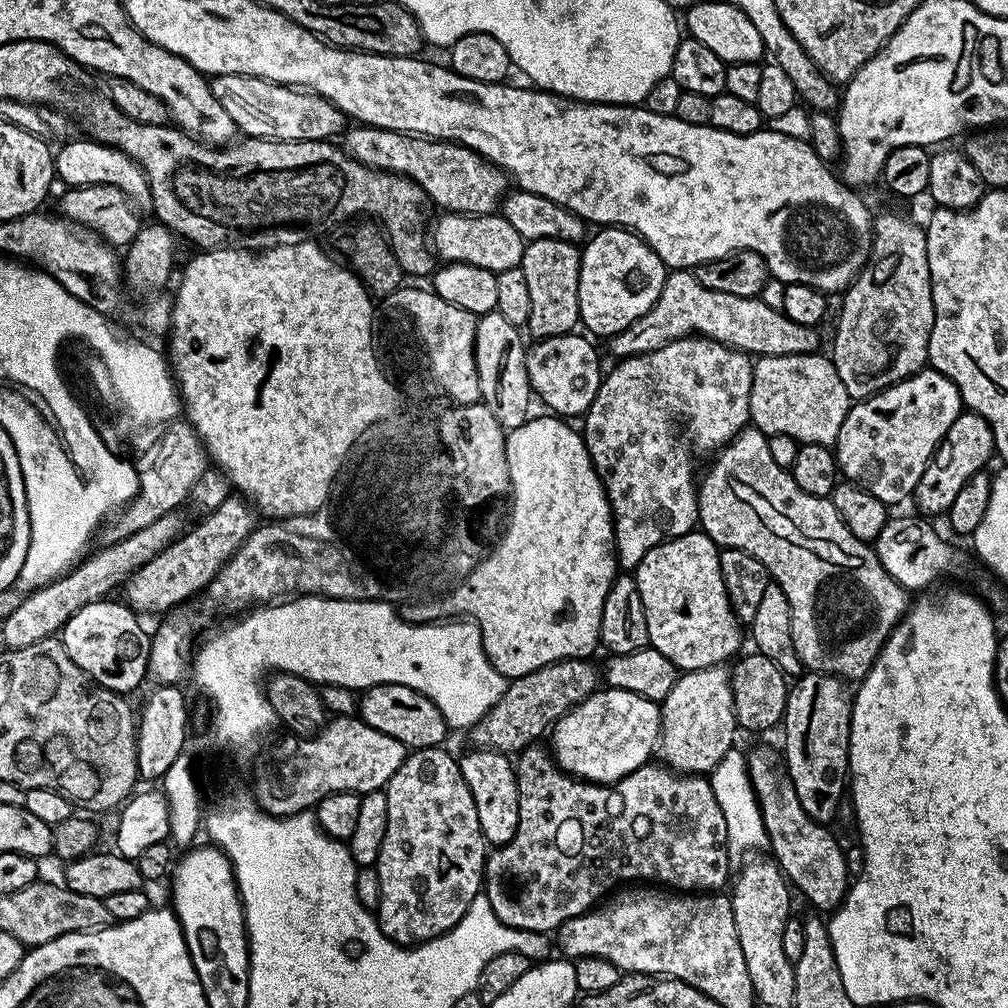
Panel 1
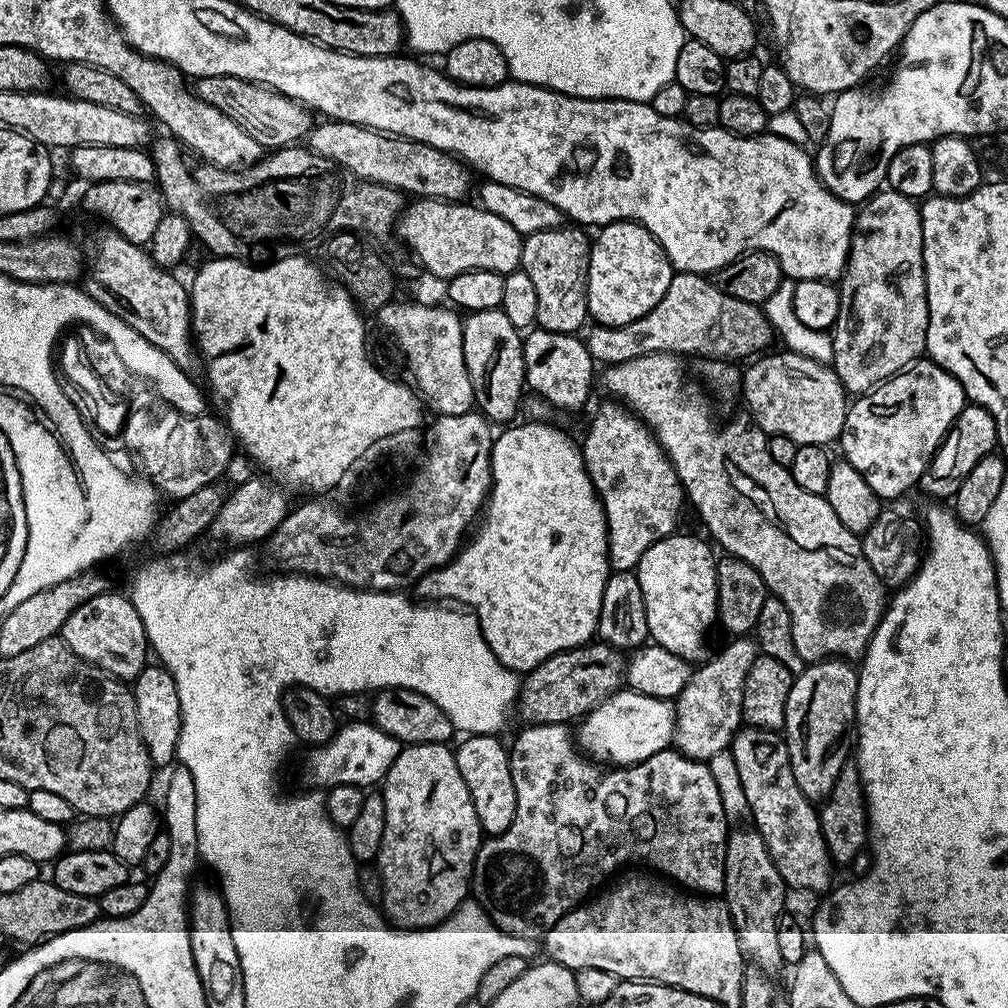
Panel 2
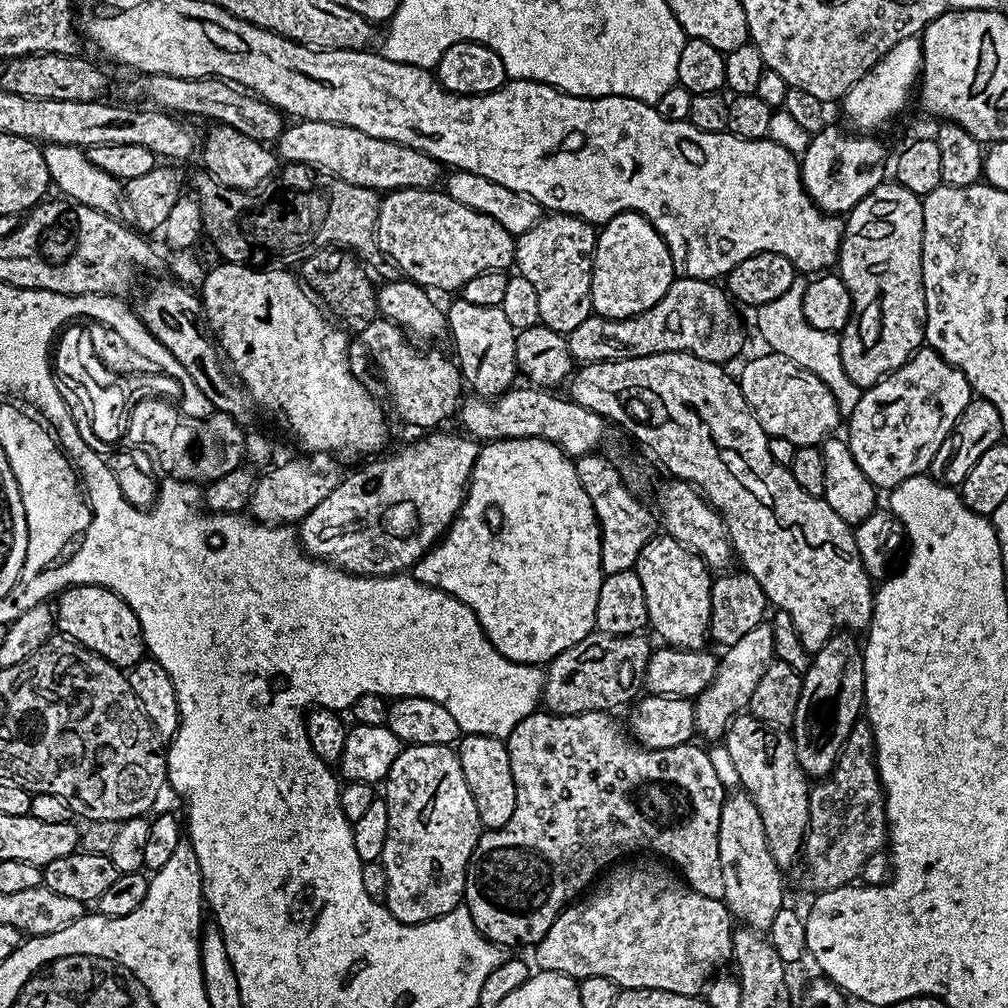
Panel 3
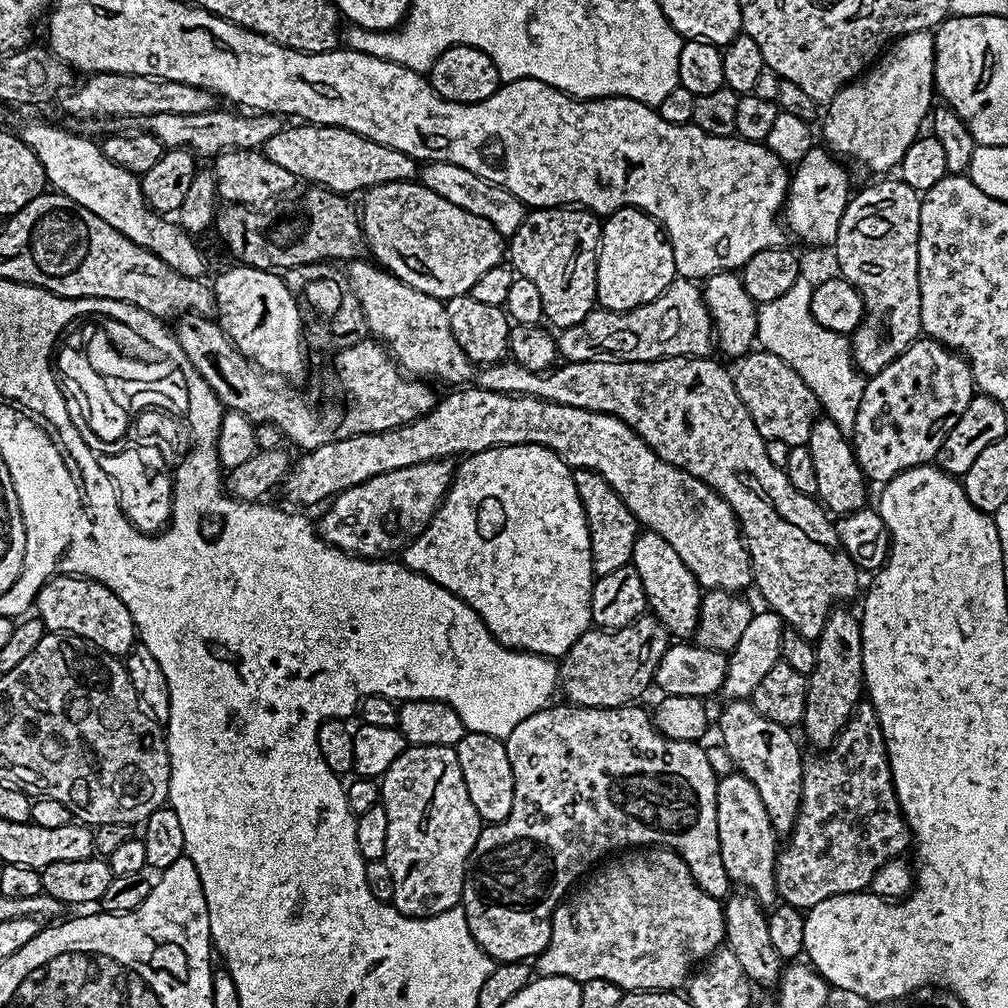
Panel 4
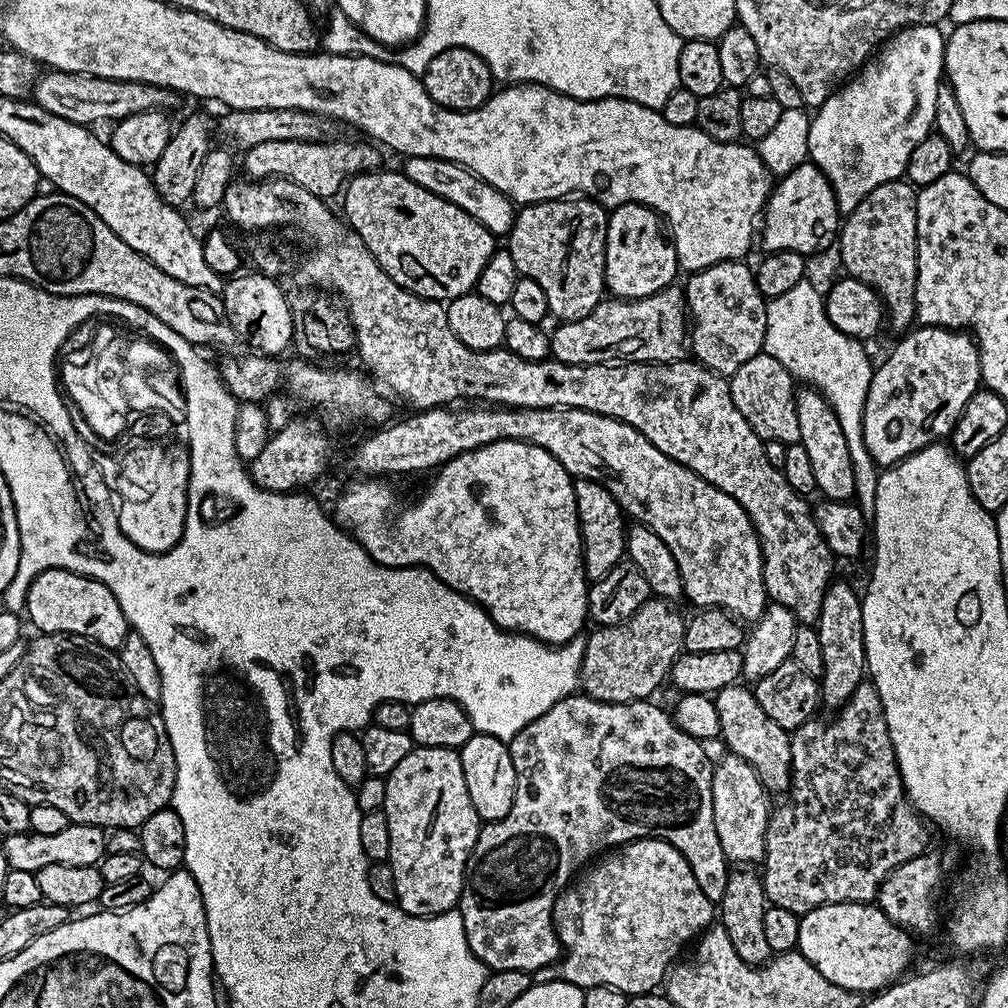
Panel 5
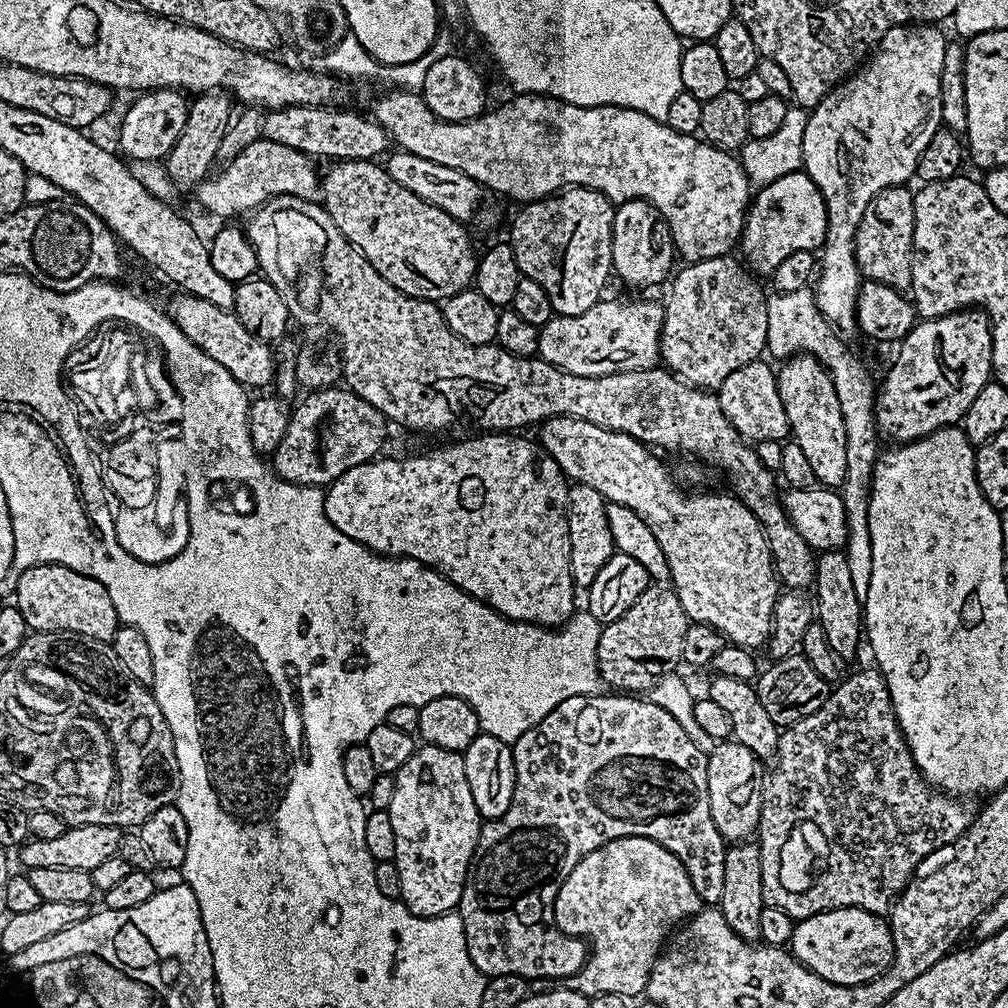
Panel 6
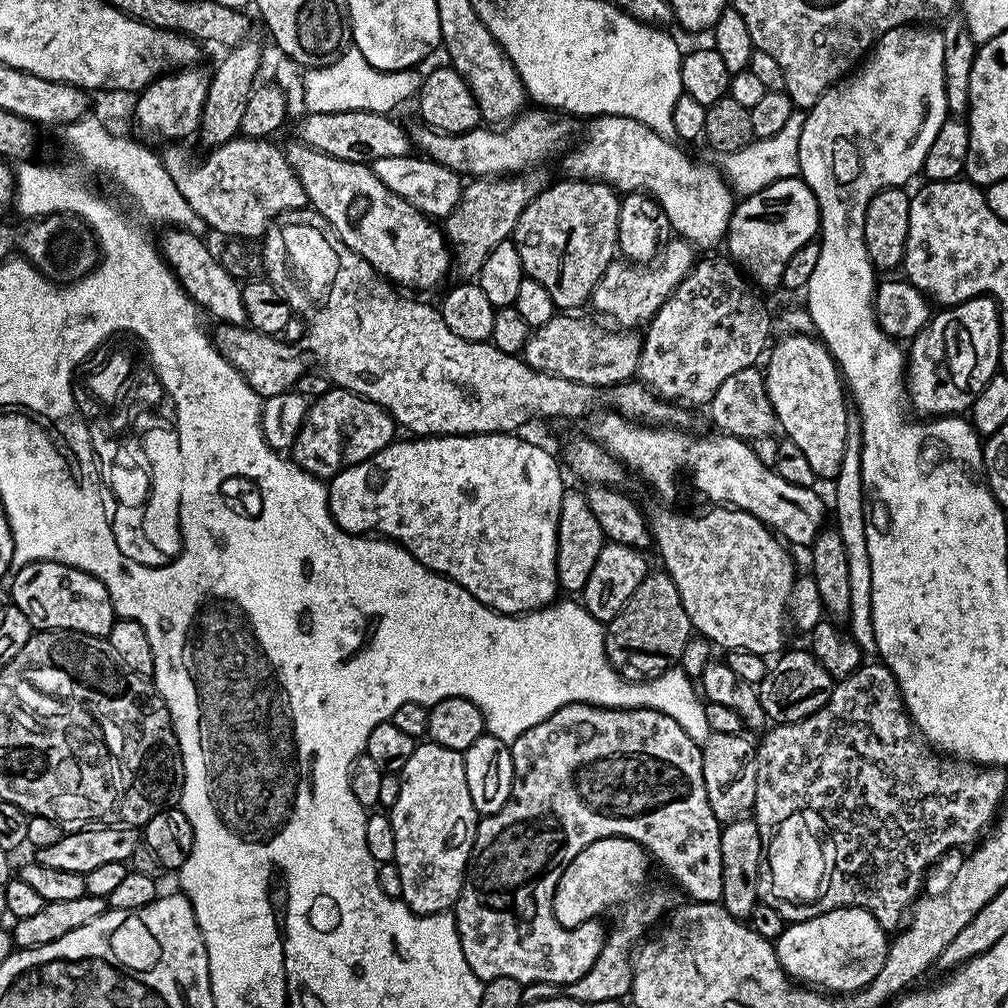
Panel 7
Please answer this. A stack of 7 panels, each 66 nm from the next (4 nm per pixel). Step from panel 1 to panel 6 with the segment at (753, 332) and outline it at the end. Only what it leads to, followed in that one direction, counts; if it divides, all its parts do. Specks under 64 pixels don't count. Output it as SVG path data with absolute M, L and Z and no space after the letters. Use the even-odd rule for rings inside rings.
M602 298L597 304L590 306L590 310L586 310L586 314L574 314L573 316L553 315L552 319L546 321L543 328L540 329L539 359L550 362L554 366L558 366L563 372L582 374L583 376L605 376L606 374L633 372L639 368L653 367L653 365L657 363L660 354L660 332L664 328L664 304L656 300L632 300L629 304L619 304L616 300L608 299L609 298Z

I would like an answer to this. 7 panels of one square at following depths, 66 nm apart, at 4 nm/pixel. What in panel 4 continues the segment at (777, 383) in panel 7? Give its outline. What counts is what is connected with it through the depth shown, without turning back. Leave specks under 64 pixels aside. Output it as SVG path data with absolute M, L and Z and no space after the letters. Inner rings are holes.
M827 418L817 419L816 424L810 430L810 438L808 439L808 449L810 450L810 458L814 458L814 470L818 470L818 500L821 505L833 517L849 516L851 512L862 510L869 503L868 487L870 481L865 476L863 470L860 469L860 463L856 457L856 451L852 449L851 439L842 430L838 430L838 426L834 426L834 422Z

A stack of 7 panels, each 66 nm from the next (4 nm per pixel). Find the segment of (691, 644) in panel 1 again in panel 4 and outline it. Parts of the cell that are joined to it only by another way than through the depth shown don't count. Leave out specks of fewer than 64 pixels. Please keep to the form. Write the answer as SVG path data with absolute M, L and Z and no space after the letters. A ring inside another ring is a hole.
M641 531L634 542L631 567L636 568L638 578L642 578L651 615L660 620L673 637L691 637L699 622L702 589L686 562L678 558L674 546L670 546L670 542L666 542L666 538L657 532Z

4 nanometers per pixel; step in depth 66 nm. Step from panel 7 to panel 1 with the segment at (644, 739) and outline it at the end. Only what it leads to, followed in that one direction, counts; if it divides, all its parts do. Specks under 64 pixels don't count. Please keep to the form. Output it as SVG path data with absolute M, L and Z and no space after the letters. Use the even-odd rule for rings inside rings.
M533 742L515 757L516 785L520 795L518 830L514 834L514 838L510 838L510 842L493 847L487 853L484 861L482 892L483 895L487 896L494 914L498 914L498 918L503 924L527 932L555 933L560 925L566 923L570 918L581 916L584 912L589 911L601 899L600 891L603 890L604 884L612 884L615 880L624 880L620 882L655 882L657 885L667 886L672 890L720 890L723 889L720 887L724 883L724 887L729 883L730 861L727 850L726 818L722 816L718 799L715 798L714 790L708 778L703 775L681 774L663 763L649 762L643 764L638 770L634 770L629 776L623 776L614 785L615 791L620 791L620 797L617 800L612 800L613 789L609 785L590 784L587 780L569 776L556 763L551 751L547 747L539 748L540 746L539 743Z

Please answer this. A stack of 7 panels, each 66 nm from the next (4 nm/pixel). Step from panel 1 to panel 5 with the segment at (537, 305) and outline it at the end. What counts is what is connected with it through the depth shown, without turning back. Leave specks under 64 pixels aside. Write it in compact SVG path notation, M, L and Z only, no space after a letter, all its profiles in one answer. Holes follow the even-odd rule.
M587 198L547 200L541 204L525 204L517 211L512 230L506 237L506 251L514 258L520 276L534 278L546 293L548 311L557 321L586 318L590 310L599 306L606 296L604 286L604 255L609 209Z

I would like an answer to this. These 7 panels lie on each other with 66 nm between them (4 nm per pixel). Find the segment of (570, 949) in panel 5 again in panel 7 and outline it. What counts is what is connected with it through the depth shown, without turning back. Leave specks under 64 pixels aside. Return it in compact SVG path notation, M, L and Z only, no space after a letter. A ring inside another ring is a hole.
M611 836L602 838L598 842L590 842L590 846L586 846L586 850L582 850L578 854L578 858L574 858L574 862L570 862L570 866L566 866L566 870L554 890L554 902L552 903L554 918L558 918L558 922L564 928L579 928L587 925L592 922L588 920L610 911L611 908L620 908L620 913L617 914L612 929L604 936L604 945L594 966L590 966L590 970L586 970L586 974L582 974L582 978L578 978L578 982L563 985L563 995L582 1002L585 1006L591 1006L594 1002L624 1000L631 993L634 949L641 943L642 937L645 935L645 933L643 934L644 928L650 927L660 915L663 917L665 915L664 907L672 900L671 894L663 892L660 888L654 889L653 892L644 892L644 887L648 884L648 864L650 865L648 851L638 842L627 840L624 836Z

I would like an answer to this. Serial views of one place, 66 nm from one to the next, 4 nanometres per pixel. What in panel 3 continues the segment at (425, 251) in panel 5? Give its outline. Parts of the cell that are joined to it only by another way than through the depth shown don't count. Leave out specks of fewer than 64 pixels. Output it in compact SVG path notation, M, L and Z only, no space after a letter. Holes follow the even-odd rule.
M400 188L397 192L387 193L380 202L376 242L379 251L391 263L393 260L404 271L401 273L407 279L425 290L441 288L444 292L452 292L455 288L456 291L463 289L464 284L478 274L511 269L516 258L514 237L505 228L498 226L494 218L478 214L478 210L462 206L462 202L454 202L454 198L450 198L447 191L431 188Z

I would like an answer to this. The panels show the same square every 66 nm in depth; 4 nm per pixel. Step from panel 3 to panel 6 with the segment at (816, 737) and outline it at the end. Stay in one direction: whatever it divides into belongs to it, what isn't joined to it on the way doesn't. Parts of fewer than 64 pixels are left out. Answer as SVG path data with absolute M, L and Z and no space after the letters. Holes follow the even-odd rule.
M844 550L835 552L822 552L816 559L816 579L814 581L814 607L815 619L822 626L822 630L826 630L826 639L830 642L830 650L834 650L834 654L838 654L841 661L848 662L856 656L860 644L862 648L862 637L865 635L864 630L864 605L862 598L858 594L858 590L854 590L854 581L850 574L850 562L848 561L848 553Z

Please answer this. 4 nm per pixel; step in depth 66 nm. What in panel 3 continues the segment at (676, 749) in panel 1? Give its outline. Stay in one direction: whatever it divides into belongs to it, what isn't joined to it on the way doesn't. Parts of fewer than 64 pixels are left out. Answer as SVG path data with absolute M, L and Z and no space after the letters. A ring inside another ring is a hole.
M763 622L747 632L736 644L727 647L717 661L714 681L695 699L695 726L699 737L716 742L723 739L733 718L745 711L758 686L758 681L765 673L765 668L775 657L773 650L774 636L769 623Z

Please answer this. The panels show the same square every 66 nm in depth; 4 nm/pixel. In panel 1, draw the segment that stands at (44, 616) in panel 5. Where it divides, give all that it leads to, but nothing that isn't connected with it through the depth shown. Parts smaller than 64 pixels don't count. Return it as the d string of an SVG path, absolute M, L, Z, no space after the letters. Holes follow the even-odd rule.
M116 598L95 600L64 624L58 638L66 646L66 654L82 666L93 684L101 684L121 694L129 694L149 675L152 659L152 636L140 625L141 617Z

